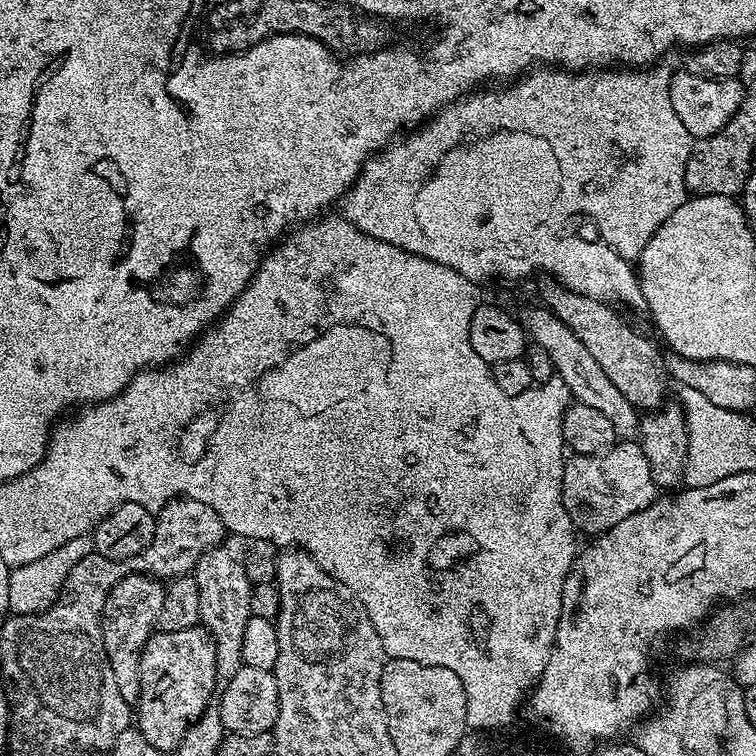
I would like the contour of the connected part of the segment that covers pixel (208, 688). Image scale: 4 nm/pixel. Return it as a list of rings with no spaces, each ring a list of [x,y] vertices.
[[[203,626],[169,632],[156,630],[146,642],[142,650],[140,689],[134,696],[134,724],[142,738],[161,754],[175,753],[193,721],[213,703],[217,691],[215,662],[215,642]]]

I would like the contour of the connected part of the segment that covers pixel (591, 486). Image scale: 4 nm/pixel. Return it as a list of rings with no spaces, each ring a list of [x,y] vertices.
[[[620,440],[605,452],[593,456],[572,454],[564,461],[562,502],[577,533],[599,534],[610,530],[622,518],[650,506],[658,495],[658,486],[650,474],[650,462],[636,440]]]

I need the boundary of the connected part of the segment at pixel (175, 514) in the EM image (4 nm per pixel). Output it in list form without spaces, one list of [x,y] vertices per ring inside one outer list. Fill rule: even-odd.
[[[183,498],[171,500],[165,508],[155,513],[155,522],[157,537],[180,536],[180,544],[176,540],[170,541],[169,544],[163,544],[160,538],[154,539],[151,543],[152,568],[150,568],[150,572],[157,578],[175,578],[195,569],[196,563],[202,558],[202,554],[209,552],[226,536],[222,518],[218,518],[215,510],[206,506],[206,502],[201,500],[185,500]],[[180,548],[184,551],[184,556],[180,556]]]

